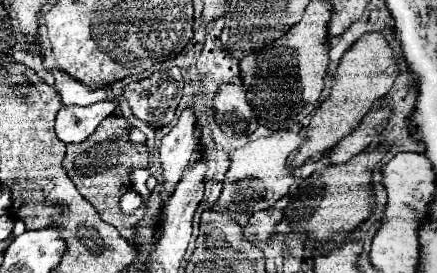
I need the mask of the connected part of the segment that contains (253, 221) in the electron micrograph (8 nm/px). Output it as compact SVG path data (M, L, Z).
M275 208L259 210L249 218L249 224L253 226L253 234L257 240L267 240L271 234L275 234L275 224L281 220L281 212Z

